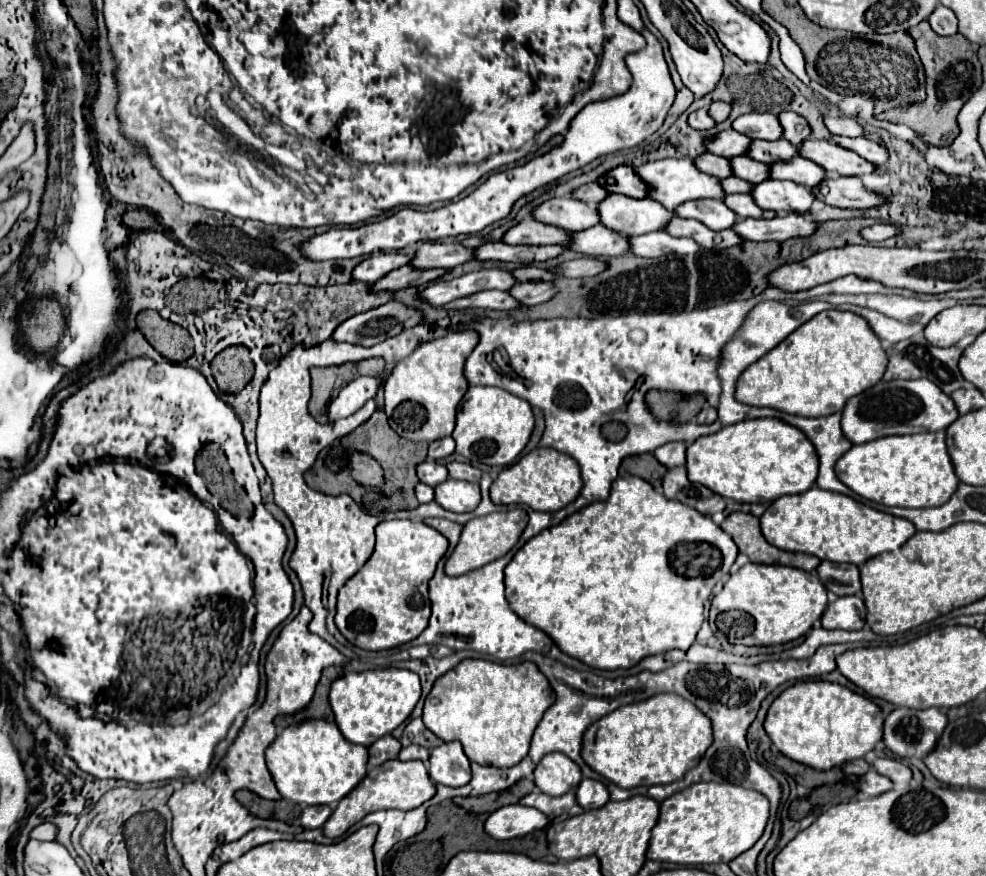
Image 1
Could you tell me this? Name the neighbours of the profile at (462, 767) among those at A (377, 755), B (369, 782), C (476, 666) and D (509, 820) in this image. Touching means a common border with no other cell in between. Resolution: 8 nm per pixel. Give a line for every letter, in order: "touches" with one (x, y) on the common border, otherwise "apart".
A: apart
B: touches (430, 777)
C: touches (462, 748)
D: apart

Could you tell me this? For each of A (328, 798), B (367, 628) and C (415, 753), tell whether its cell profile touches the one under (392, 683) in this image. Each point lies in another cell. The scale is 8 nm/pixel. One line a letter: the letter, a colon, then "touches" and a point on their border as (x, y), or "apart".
A: touches (348, 739)
B: apart
C: apart

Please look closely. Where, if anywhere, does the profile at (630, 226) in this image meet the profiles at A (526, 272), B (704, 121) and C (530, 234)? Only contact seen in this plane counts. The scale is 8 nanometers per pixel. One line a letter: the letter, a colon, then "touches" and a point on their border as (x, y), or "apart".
A: apart
B: apart
C: apart

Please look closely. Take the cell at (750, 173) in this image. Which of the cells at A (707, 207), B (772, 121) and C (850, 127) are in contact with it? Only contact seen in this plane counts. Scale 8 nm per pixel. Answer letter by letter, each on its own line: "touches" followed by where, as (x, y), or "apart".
A: apart
B: apart
C: apart

